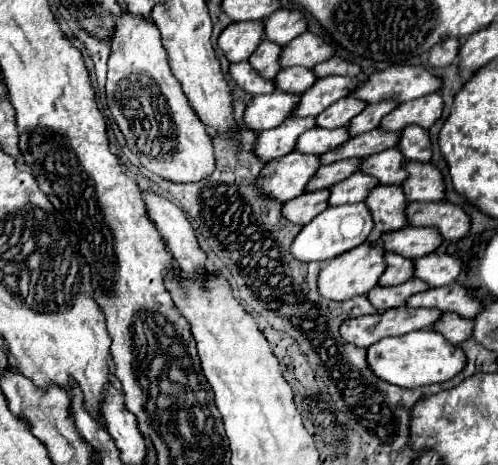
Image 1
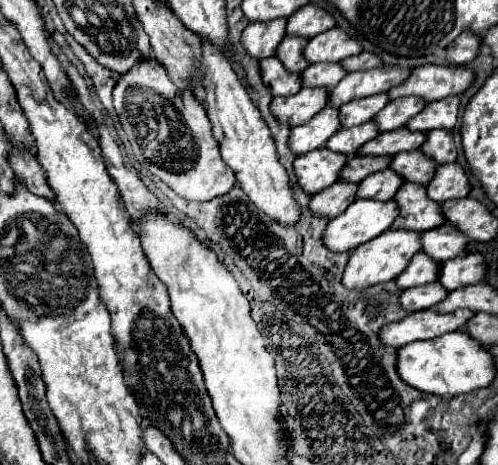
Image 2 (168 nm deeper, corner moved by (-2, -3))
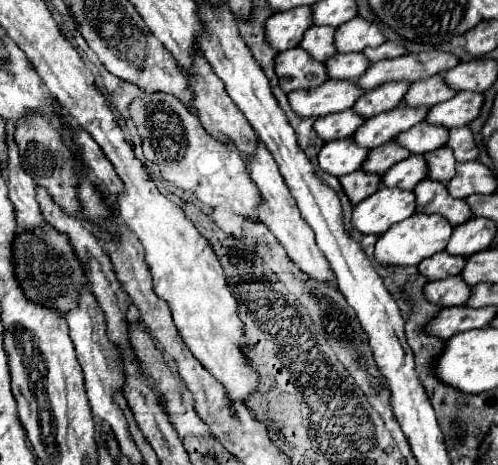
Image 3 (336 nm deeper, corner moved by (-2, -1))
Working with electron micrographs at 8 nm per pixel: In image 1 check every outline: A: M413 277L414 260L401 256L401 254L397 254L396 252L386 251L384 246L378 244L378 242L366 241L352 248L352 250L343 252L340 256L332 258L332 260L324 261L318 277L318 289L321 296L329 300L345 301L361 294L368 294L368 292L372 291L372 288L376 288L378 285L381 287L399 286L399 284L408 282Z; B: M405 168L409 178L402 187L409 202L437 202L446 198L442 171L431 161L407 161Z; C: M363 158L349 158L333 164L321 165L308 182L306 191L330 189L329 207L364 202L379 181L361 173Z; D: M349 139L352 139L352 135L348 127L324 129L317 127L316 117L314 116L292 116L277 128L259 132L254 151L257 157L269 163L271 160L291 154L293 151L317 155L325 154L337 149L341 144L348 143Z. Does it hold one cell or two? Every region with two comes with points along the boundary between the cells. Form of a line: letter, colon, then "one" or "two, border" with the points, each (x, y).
A: two, border (386, 251), (384, 254), (386, 268), (379, 277), (378, 284)
B: one
C: two, border (359, 171), (355, 171), (330, 189)
D: two, border (316, 127), (305, 131), (297, 139), (296, 150)

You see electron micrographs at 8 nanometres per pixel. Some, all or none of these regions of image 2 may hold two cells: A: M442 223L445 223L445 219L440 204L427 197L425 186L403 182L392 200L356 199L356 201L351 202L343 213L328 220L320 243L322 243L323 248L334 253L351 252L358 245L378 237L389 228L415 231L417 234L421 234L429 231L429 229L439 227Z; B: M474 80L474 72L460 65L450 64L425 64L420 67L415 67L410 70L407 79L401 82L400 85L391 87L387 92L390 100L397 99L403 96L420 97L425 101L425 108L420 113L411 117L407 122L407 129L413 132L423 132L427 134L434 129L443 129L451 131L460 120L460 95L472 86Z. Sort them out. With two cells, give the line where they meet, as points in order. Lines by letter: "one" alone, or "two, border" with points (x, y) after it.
A: two, border (391, 200), (396, 205), (397, 213), (390, 228)
B: two, border (458, 96), (450, 94), (426, 104)

